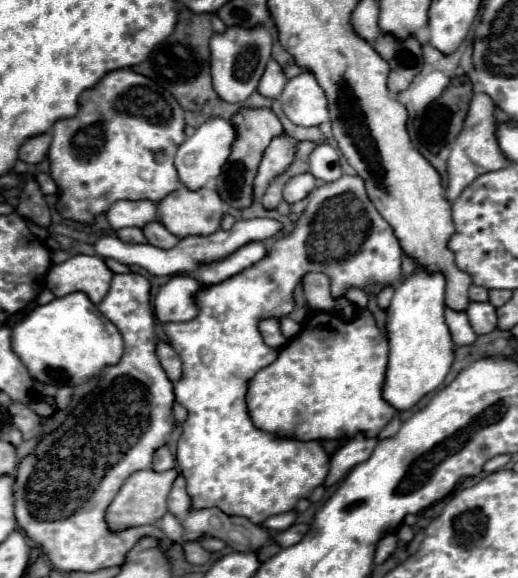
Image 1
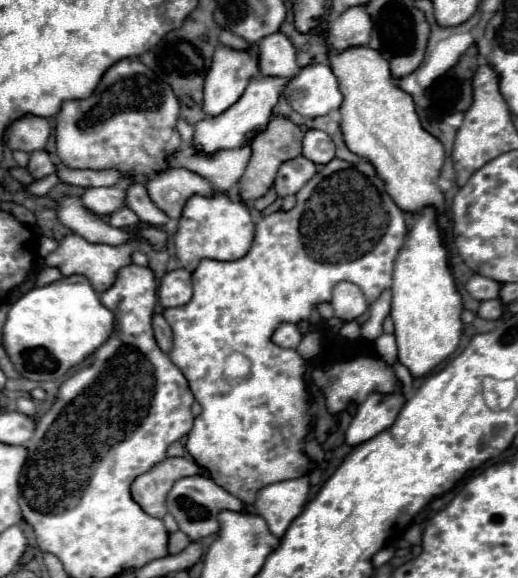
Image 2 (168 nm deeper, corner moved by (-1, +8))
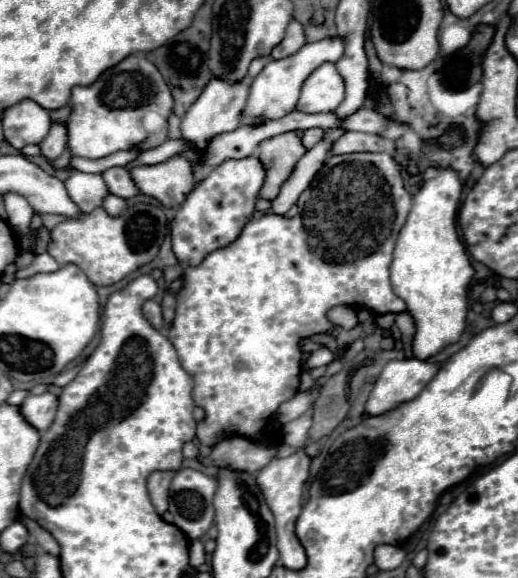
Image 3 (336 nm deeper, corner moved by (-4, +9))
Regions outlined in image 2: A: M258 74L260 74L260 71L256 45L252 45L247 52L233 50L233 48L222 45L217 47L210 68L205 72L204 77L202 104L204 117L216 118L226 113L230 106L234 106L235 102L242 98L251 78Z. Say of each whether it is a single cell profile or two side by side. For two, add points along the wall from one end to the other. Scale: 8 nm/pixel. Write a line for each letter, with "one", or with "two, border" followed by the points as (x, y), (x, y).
A: one

